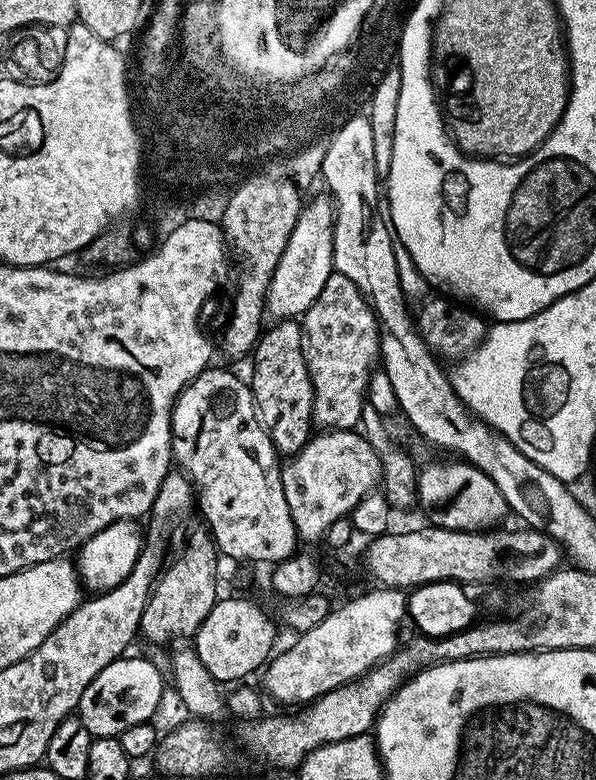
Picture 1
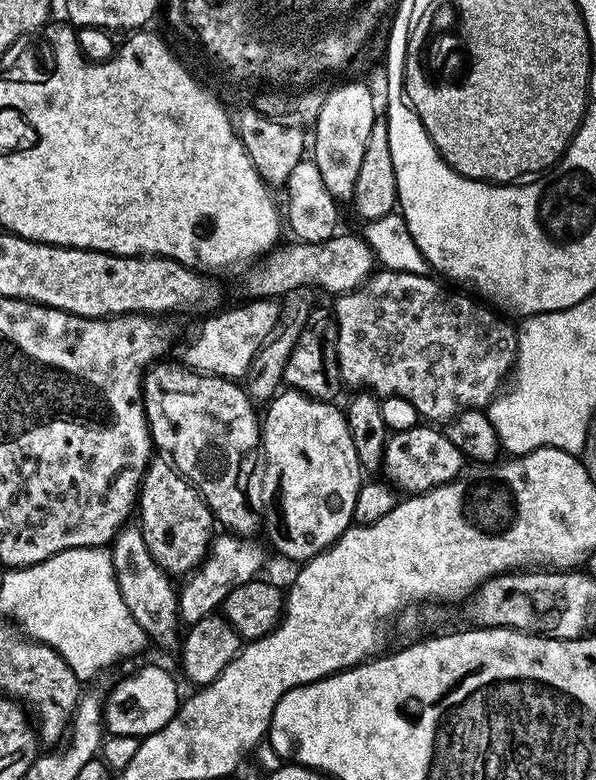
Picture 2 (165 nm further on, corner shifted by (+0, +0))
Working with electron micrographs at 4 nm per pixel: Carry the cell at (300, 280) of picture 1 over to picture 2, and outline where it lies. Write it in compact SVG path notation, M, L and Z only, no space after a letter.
M256 298L253 304L232 308L229 312L217 311L192 336L192 341L184 348L183 363L193 372L203 372L210 376L222 376L225 380L239 381L247 377L248 367L258 350L268 343L282 320L282 308L272 298Z

